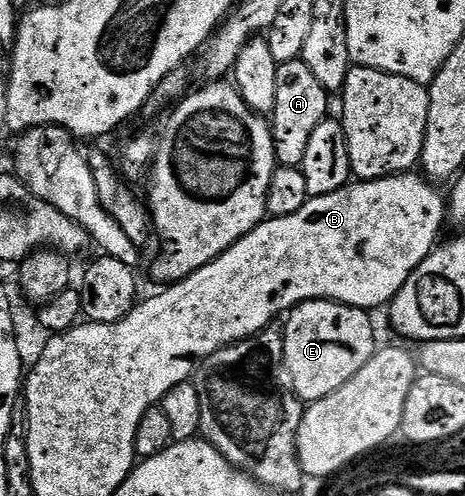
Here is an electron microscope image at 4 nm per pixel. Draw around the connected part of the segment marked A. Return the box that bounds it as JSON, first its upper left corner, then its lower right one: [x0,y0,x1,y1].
[272,59,331,166]

